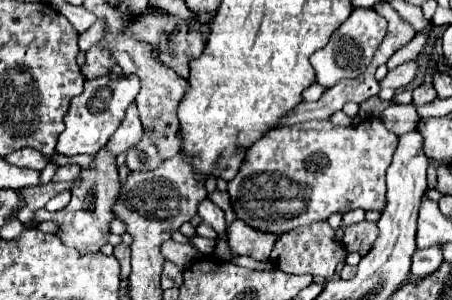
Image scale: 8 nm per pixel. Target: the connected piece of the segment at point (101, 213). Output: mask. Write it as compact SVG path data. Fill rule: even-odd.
M101 150L95 154L93 168L83 168L81 172L81 184L71 190L71 202L65 210L57 214L49 214L42 208L38 210L33 218L27 222L28 227L35 227L44 221L51 221L57 224L55 236L65 244L75 248L79 254L95 254L99 252L107 242L109 242L109 224L115 220L113 206L117 202L119 194L119 176L117 176L117 166L115 166L115 156L109 152Z

